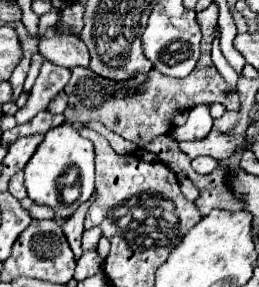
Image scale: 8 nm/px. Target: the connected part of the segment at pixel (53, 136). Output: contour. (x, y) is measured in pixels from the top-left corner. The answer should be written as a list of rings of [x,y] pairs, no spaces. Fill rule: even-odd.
[[[64,122],[56,128],[50,128],[44,134],[42,144],[36,148],[32,160],[24,168],[24,182],[28,196],[36,204],[46,204],[56,212],[56,220],[68,218],[82,202],[86,202],[94,192],[94,148],[92,142],[82,138],[80,132]],[[66,188],[74,190],[74,196],[66,196]]]

